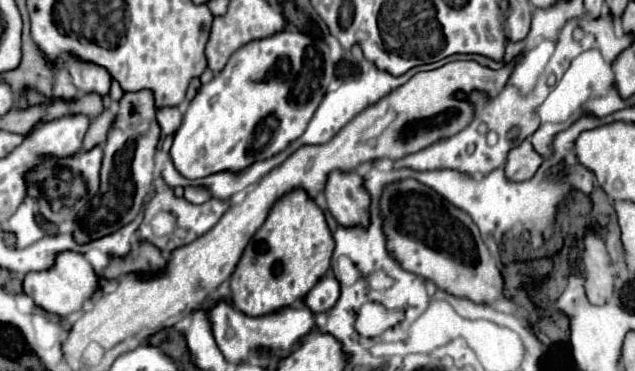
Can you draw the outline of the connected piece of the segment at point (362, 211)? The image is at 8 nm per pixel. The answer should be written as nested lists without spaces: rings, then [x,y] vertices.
[[[335,170],[335,174],[331,174],[331,178],[327,180],[325,198],[329,212],[341,226],[369,226],[371,196],[363,184],[363,178],[357,172],[339,174],[339,170]]]

